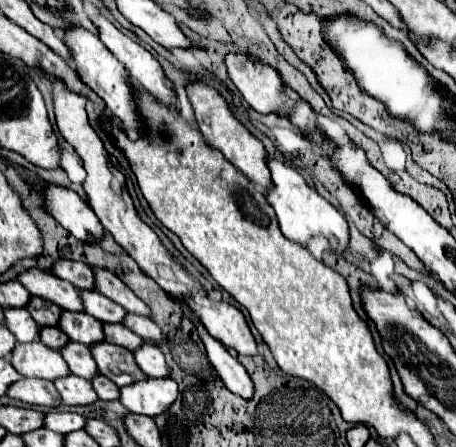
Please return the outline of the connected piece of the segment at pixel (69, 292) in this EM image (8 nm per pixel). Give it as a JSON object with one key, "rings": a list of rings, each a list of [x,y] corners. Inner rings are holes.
{"rings":[[[27,270],[27,272],[19,274],[17,280],[21,280],[21,284],[33,296],[49,300],[69,312],[85,312],[81,292],[73,284],[57,278],[55,274],[47,274],[43,270]]]}

